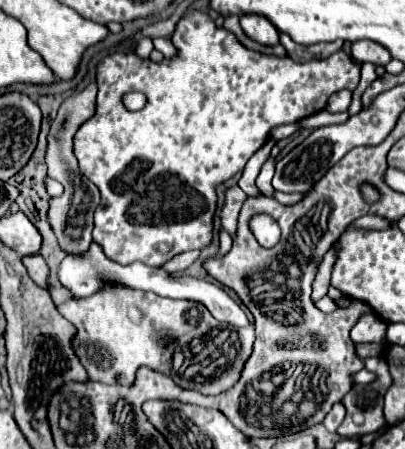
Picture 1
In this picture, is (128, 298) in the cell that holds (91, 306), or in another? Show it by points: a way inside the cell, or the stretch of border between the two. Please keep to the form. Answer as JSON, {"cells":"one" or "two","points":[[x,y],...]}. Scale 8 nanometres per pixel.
{"cells":"one","points":[[91,305]]}

